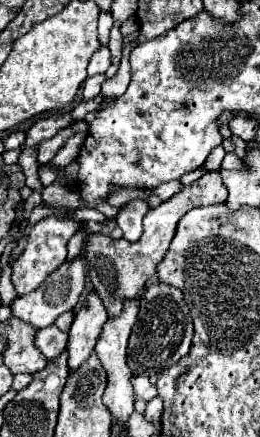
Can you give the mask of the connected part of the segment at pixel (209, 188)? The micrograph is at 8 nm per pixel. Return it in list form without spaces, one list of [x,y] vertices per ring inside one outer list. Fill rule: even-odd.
[[[208,171],[204,177],[200,177],[192,185],[186,185],[172,199],[150,209],[143,219],[142,237],[137,242],[128,243],[124,239],[116,241],[112,237],[104,237],[104,235],[88,235],[86,237],[86,245],[84,245],[86,253],[82,255],[82,259],[86,263],[92,287],[106,307],[108,319],[118,317],[122,311],[122,303],[126,299],[136,299],[146,289],[146,283],[156,275],[156,267],[168,251],[168,245],[174,237],[178,219],[194,207],[226,203],[226,195],[228,195],[228,191],[226,191],[218,171]]]

